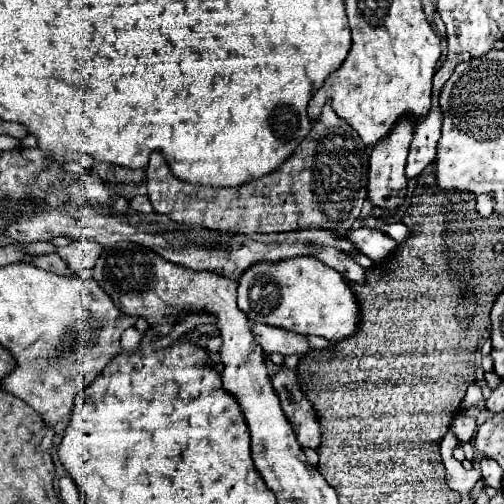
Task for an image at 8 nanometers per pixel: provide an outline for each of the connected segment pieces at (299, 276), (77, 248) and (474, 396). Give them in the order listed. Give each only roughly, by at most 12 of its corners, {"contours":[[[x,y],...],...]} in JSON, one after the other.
{"contours":[[[317,258],[239,278],[251,322],[331,342],[357,332],[343,276]],[[75,240],[57,254],[75,270],[95,266],[103,252],[93,240]],[[471,384],[463,404],[467,410],[479,406],[483,398],[481,388]]]}

